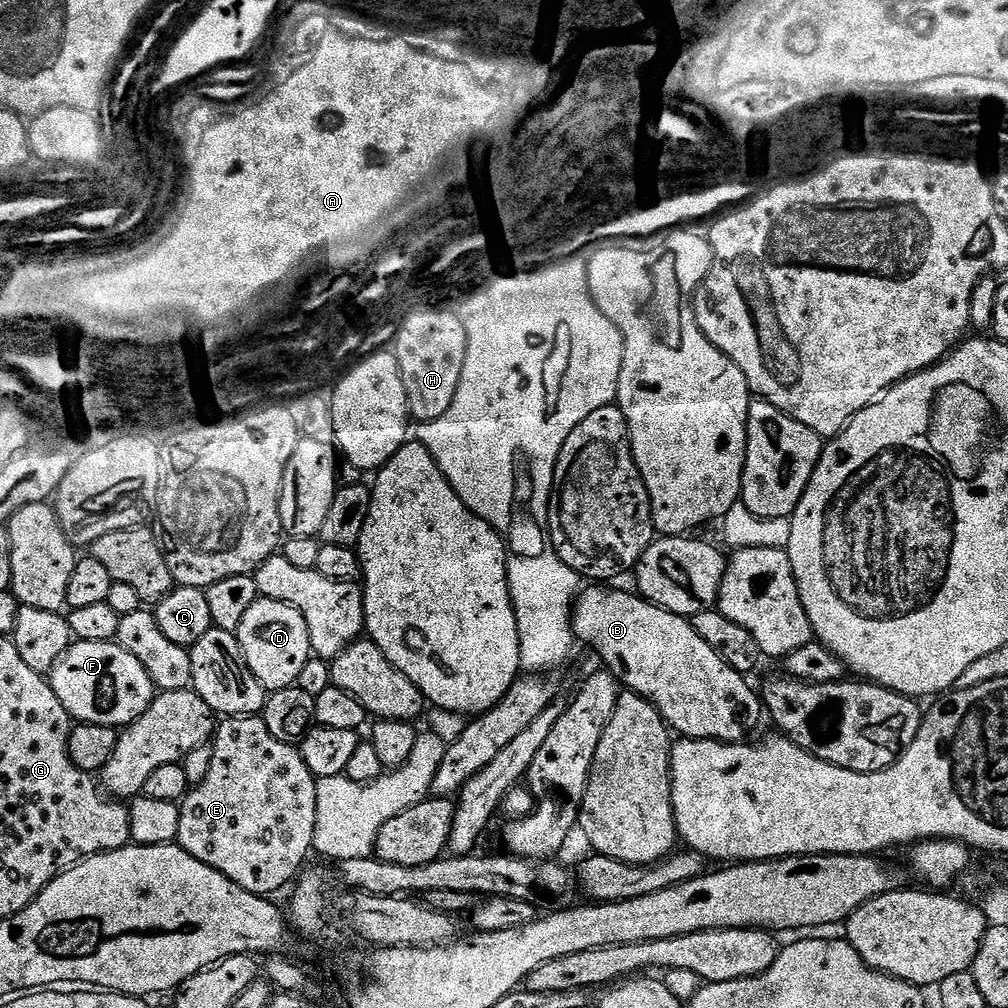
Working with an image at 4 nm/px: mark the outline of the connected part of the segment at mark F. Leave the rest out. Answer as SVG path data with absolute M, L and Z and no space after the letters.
M76 640L52 667L50 683L73 721L117 730L133 724L152 705L158 692L142 662L115 642Z

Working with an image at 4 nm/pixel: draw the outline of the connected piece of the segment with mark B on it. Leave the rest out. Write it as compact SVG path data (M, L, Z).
M588 586L576 597L572 609L572 630L577 641L589 644L600 655L605 669L611 672L627 691L646 698L659 710L673 733L689 740L720 740L739 744L760 724L762 700L747 684L745 673L734 670L694 630L691 619L679 616L657 604L651 604L631 591L619 592L616 586Z

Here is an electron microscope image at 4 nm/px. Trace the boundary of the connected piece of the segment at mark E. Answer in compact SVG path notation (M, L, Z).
M259 715L234 716L219 721L214 733L210 770L180 804L176 840L198 862L206 862L230 882L255 896L271 897L271 892L293 883L301 875L308 852L313 851L316 821L316 781L306 766L299 747L284 744L270 734Z

